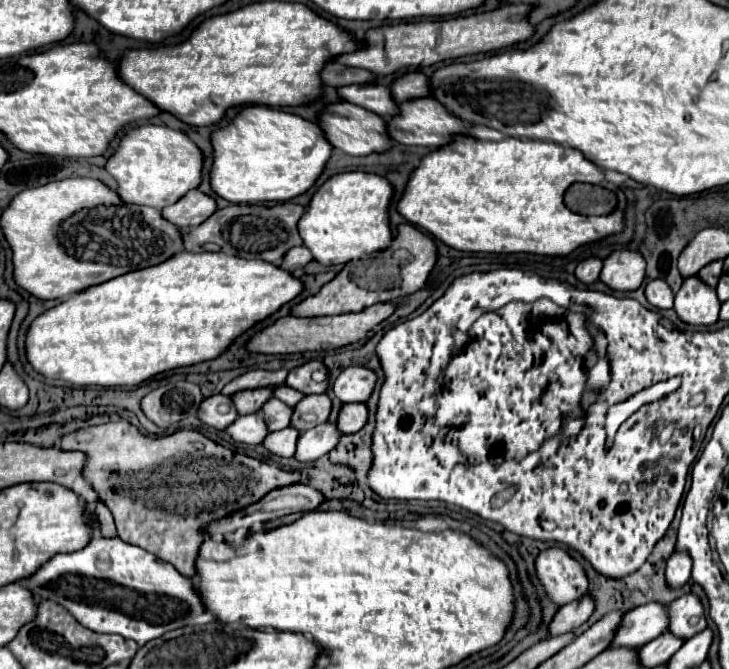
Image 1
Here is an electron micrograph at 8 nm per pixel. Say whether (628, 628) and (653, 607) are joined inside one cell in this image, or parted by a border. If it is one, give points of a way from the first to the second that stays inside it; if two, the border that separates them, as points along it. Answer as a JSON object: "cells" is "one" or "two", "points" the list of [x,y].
{"cells":"one","points":[[627,622]]}

